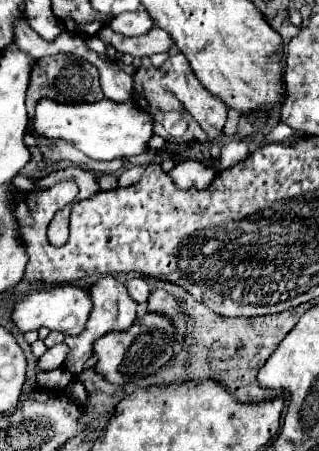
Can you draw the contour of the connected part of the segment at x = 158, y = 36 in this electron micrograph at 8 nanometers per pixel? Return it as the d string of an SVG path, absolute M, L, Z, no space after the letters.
M101 28L97 34L105 44L113 44L119 52L143 58L143 56L153 56L157 52L169 52L173 46L173 38L167 36L167 32L163 28L153 28L151 32L143 34L143 36L135 36L135 38L125 38L119 36L115 32L111 32L109 28Z

